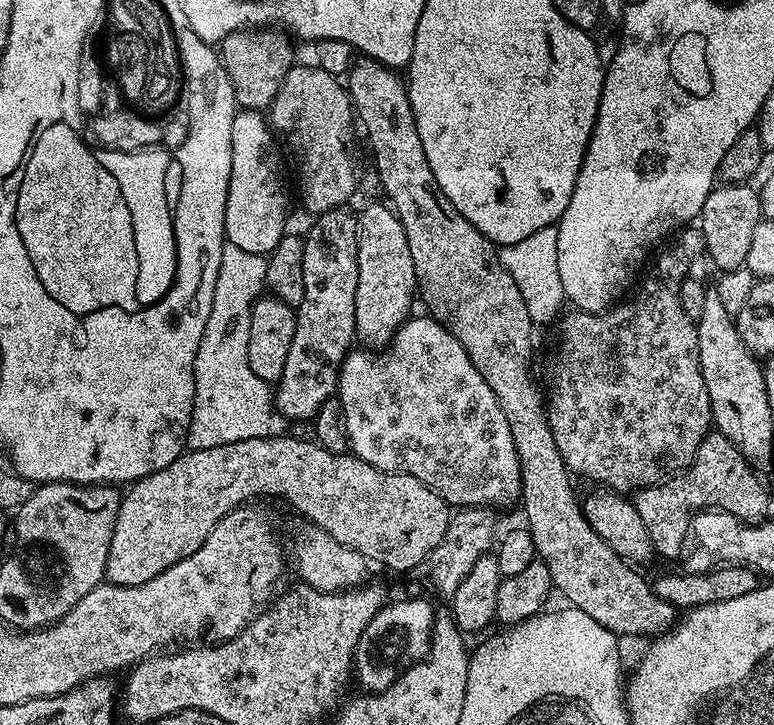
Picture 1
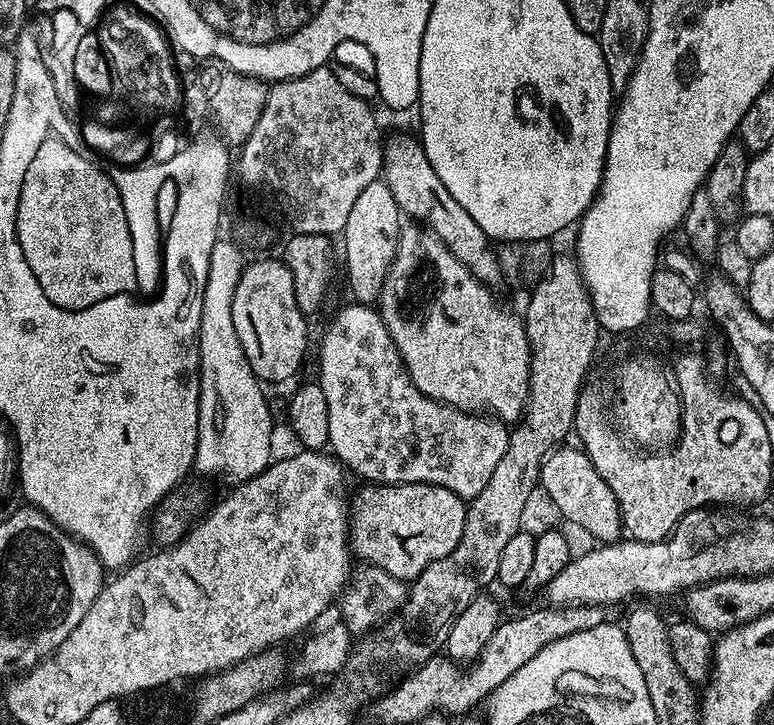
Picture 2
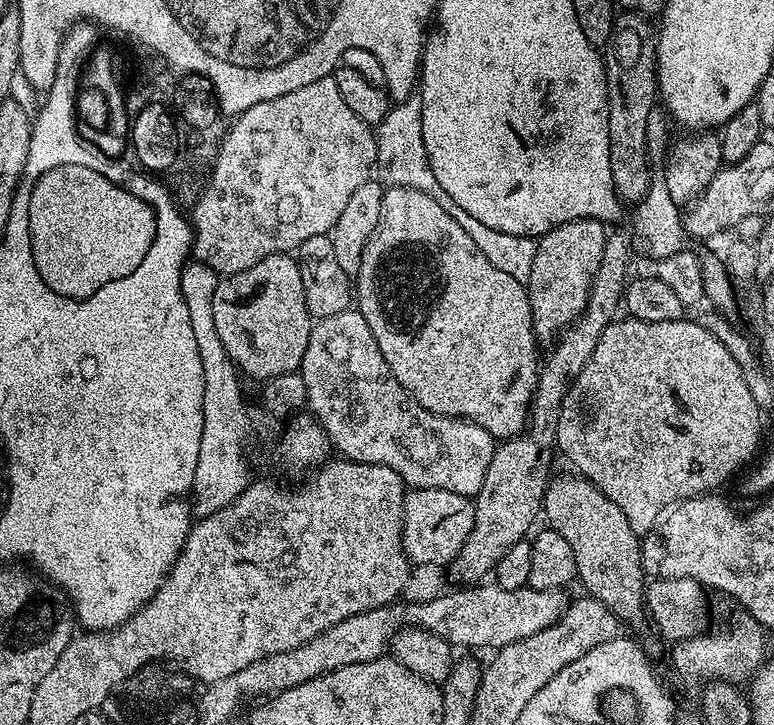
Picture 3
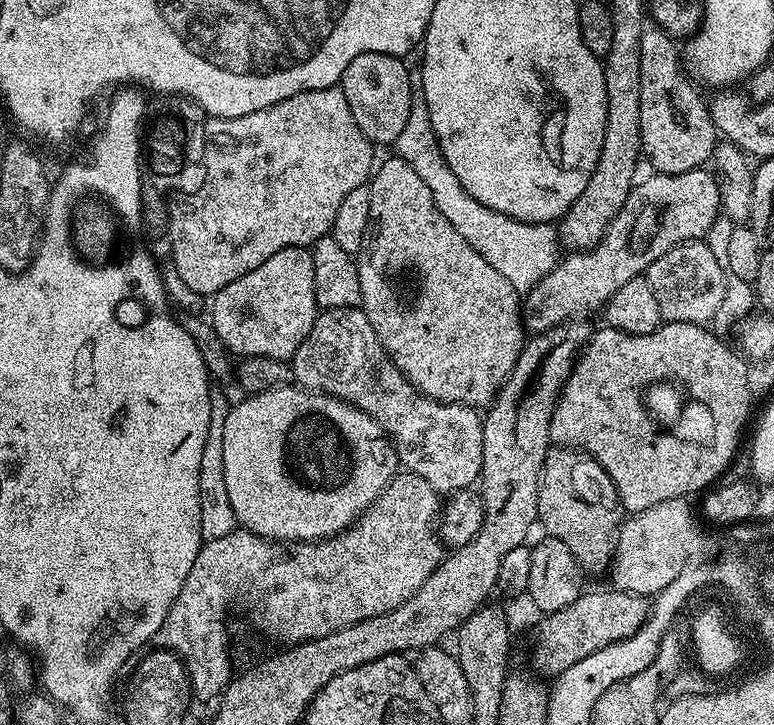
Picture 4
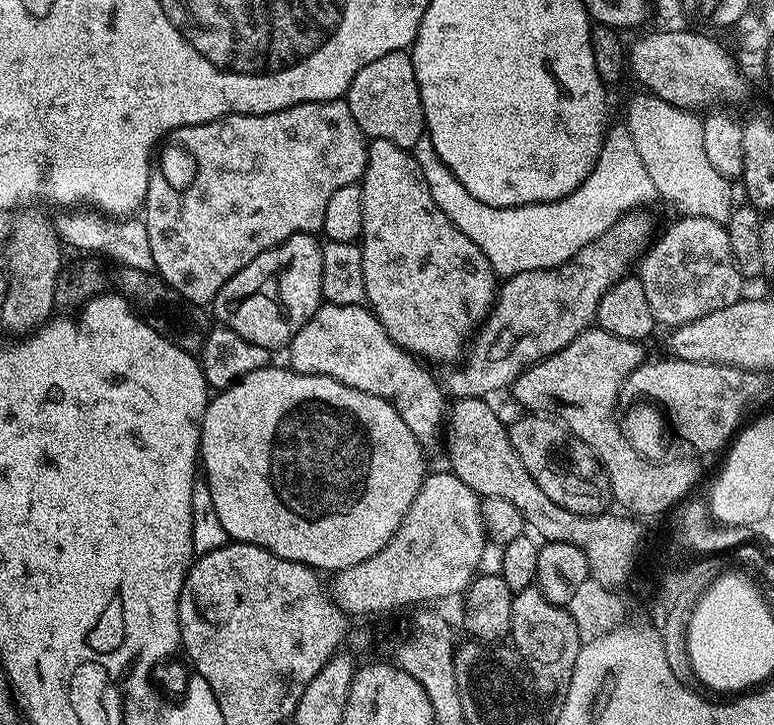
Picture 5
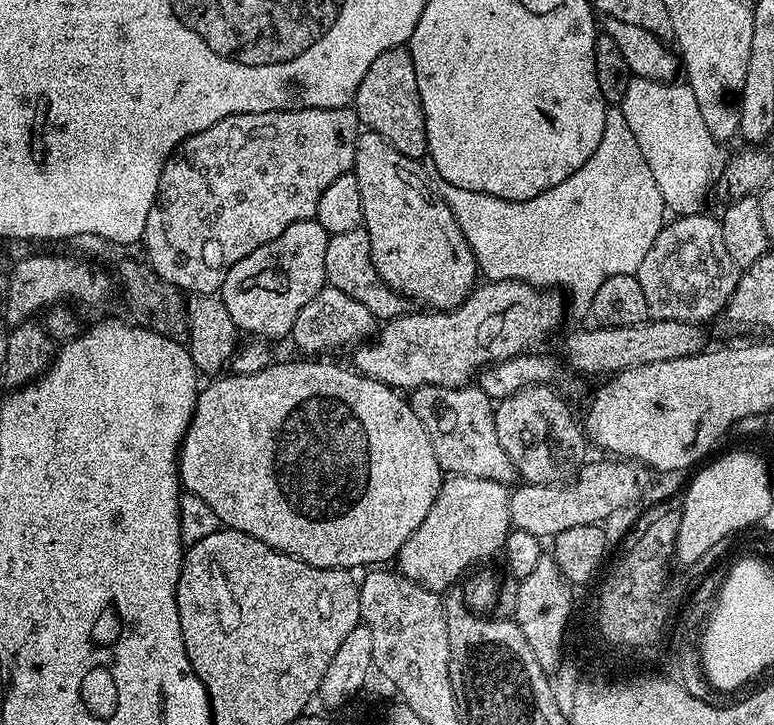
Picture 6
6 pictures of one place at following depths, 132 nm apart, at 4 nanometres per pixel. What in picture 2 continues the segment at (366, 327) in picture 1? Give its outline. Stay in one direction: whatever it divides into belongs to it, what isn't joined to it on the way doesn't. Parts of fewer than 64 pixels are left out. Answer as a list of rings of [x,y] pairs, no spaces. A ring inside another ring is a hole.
[[[383,179],[370,182],[354,201],[342,233],[344,272],[348,275],[348,288],[355,303],[372,306],[379,301],[384,276],[396,253],[401,227],[402,213],[398,202],[394,202],[394,194],[390,194],[390,186],[386,186]]]

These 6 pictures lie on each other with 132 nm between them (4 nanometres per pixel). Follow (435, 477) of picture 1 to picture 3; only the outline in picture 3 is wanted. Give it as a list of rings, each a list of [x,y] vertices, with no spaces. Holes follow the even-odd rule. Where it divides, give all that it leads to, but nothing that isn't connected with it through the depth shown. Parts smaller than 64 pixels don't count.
[[[349,310],[316,320],[298,371],[302,382],[306,382],[307,411],[324,427],[333,449],[343,459],[359,464],[390,466],[409,489],[437,488],[469,498],[476,497],[482,490],[497,441],[482,430],[482,426],[471,424],[469,420],[439,416],[422,407],[400,385],[398,378],[394,378],[390,366],[386,366],[386,358],[382,358],[382,350],[378,350],[378,342],[374,342],[374,334],[370,334],[370,326],[366,326],[366,318],[362,318],[360,311]]]

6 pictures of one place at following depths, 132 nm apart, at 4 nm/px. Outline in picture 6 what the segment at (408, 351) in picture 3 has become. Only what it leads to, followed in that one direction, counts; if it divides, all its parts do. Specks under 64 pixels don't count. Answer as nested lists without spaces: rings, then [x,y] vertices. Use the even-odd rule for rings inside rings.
[[[361,131],[356,138],[354,171],[358,178],[358,190],[362,190],[362,210],[364,223],[370,238],[370,254],[374,270],[395,292],[428,310],[451,310],[463,304],[478,284],[476,255],[470,250],[450,206],[440,197],[435,187],[428,185],[428,180],[419,172],[417,161],[398,154],[386,138],[376,132]]]

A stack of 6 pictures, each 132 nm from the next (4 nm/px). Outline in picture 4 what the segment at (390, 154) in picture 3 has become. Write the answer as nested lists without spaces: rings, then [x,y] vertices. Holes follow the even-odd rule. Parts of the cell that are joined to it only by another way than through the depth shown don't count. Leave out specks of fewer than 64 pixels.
[[[409,67],[408,73],[412,83],[410,118],[406,118],[406,126],[402,130],[402,134],[398,134],[394,145],[395,155],[399,159],[405,160],[410,166],[410,170],[414,170],[418,173],[418,178],[422,178],[422,182],[426,182],[431,196],[434,197],[434,206],[438,206],[442,218],[446,218],[446,222],[450,222],[450,226],[454,226],[454,230],[458,230],[458,234],[462,234],[462,238],[466,238],[466,242],[470,242],[470,246],[474,246],[474,250],[478,250],[478,254],[482,254],[482,258],[486,258],[486,262],[490,262],[490,266],[494,266],[494,270],[498,270],[498,274],[502,274],[502,278],[506,278],[506,282],[510,282],[510,286],[514,286],[516,292],[528,293],[542,278],[546,278],[546,274],[550,274],[550,270],[556,268],[561,259],[562,245],[557,229],[552,224],[527,224],[510,218],[506,214],[498,214],[494,210],[490,210],[490,206],[482,206],[482,202],[478,202],[478,198],[470,198],[470,194],[466,194],[462,182],[458,182],[458,178],[454,178],[454,170],[450,170],[440,149],[438,138],[434,134],[434,126],[430,122],[430,110],[426,106],[426,98],[422,90],[422,74],[419,67]]]

